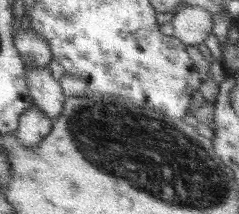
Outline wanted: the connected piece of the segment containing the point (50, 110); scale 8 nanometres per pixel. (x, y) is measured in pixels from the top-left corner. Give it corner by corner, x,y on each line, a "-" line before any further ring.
26,66
26,85
33,98
33,104
46,113
51,120
63,111
65,96
61,84
54,80
49,66

